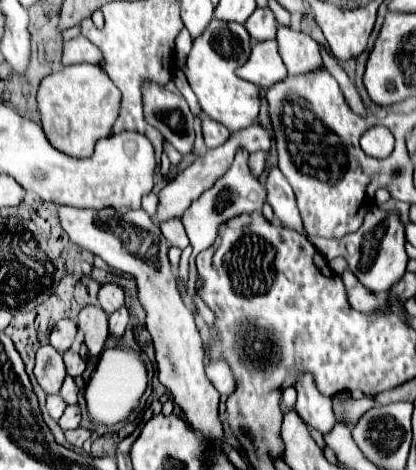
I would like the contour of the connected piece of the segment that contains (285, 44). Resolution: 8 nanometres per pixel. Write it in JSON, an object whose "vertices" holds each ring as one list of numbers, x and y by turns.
{"vertices":[[279,26,277,44,289,74,309,74,311,70,323,68,319,44,311,36]]}

